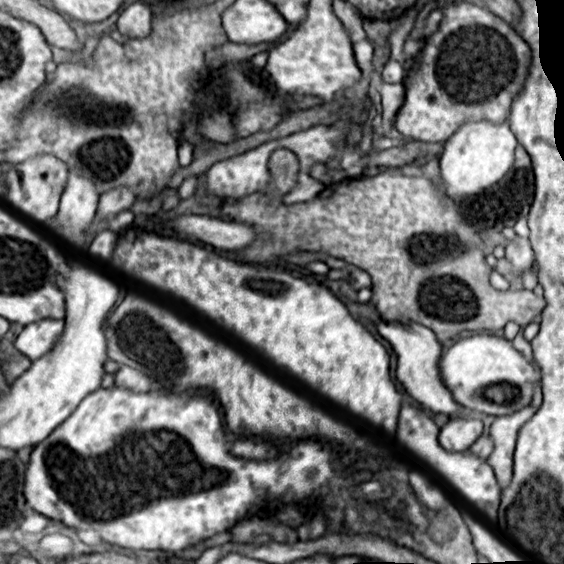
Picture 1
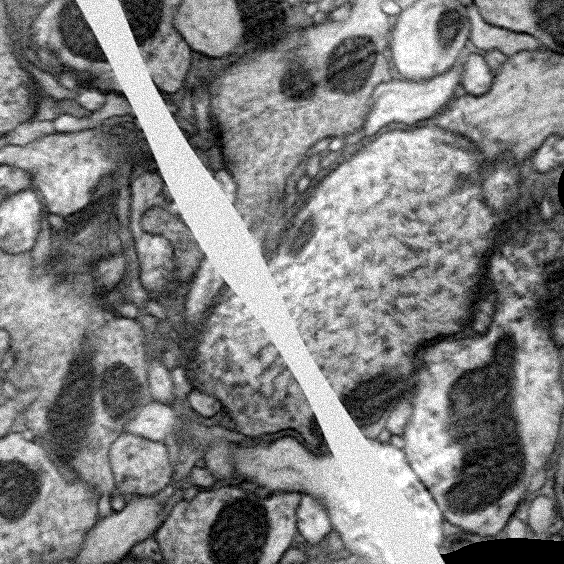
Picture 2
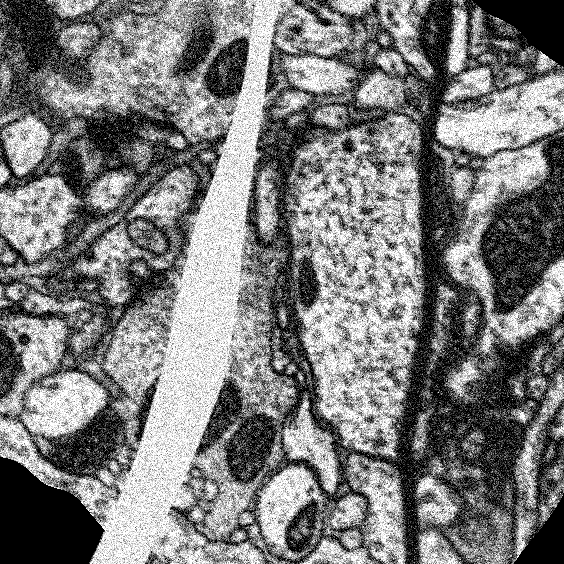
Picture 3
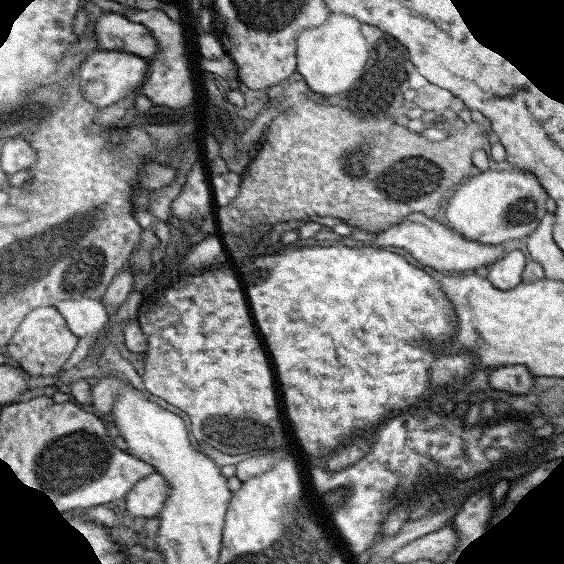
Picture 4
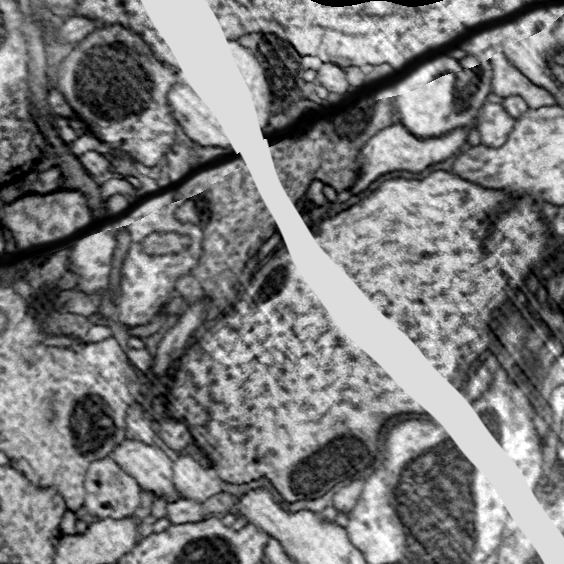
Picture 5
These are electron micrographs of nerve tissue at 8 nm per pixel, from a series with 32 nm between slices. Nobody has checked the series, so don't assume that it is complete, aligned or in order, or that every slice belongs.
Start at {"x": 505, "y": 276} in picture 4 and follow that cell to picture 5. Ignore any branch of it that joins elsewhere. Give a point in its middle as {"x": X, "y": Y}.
{"x": 495, "y": 126}

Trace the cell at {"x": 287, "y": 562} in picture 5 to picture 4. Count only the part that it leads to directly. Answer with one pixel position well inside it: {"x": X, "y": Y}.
{"x": 147, "y": 498}

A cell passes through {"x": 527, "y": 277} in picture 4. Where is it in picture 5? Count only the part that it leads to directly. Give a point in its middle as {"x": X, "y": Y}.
{"x": 514, "y": 106}

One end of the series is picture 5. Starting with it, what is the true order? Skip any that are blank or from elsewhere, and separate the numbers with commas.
5, 3, 1, 2, 4

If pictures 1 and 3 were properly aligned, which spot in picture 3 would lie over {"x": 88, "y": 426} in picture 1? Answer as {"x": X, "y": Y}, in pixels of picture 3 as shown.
{"x": 522, "y": 167}

